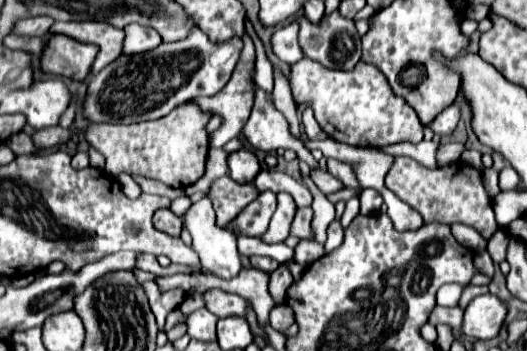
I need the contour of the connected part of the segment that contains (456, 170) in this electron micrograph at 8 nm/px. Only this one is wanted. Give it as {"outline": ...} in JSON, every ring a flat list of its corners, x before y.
{"outline":[[395,157,385,185,407,205,411,205,421,217,423,223,463,223,475,227,485,239,489,239,497,231,497,221,493,213,493,199,483,185,483,173,473,165,463,161,455,161,445,167,429,169,411,157]]}

